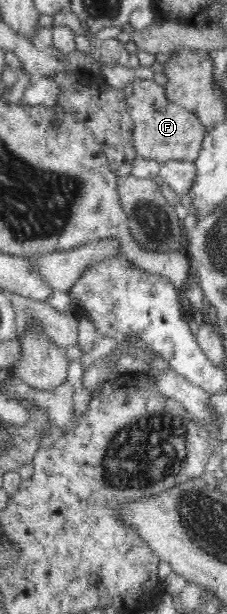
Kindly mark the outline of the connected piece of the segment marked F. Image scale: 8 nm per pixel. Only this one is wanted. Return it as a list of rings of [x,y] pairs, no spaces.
[[[135,77],[123,91],[124,100],[127,101],[127,111],[133,119],[132,137],[136,154],[161,164],[168,160],[188,160],[195,163],[205,134],[205,128],[199,122],[197,115],[180,104],[171,102],[166,97],[164,87],[157,84],[153,78]]]

